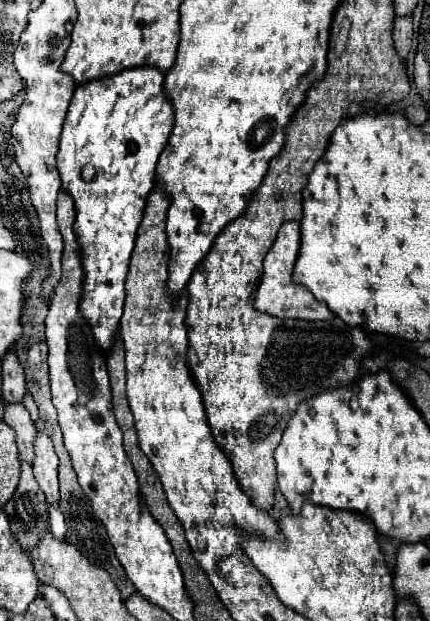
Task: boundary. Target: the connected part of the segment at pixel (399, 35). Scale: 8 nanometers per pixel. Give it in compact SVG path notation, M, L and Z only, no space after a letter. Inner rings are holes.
M396 17L394 21L394 47L402 61L406 61L410 53L410 41L412 41L412 17Z

